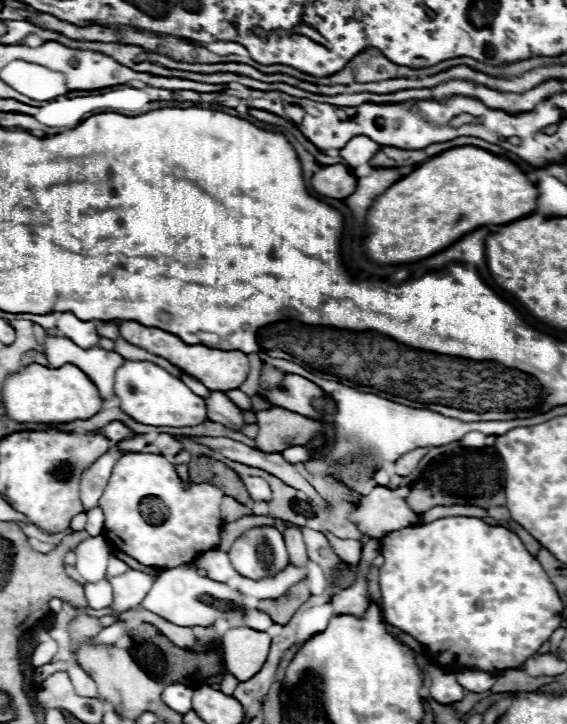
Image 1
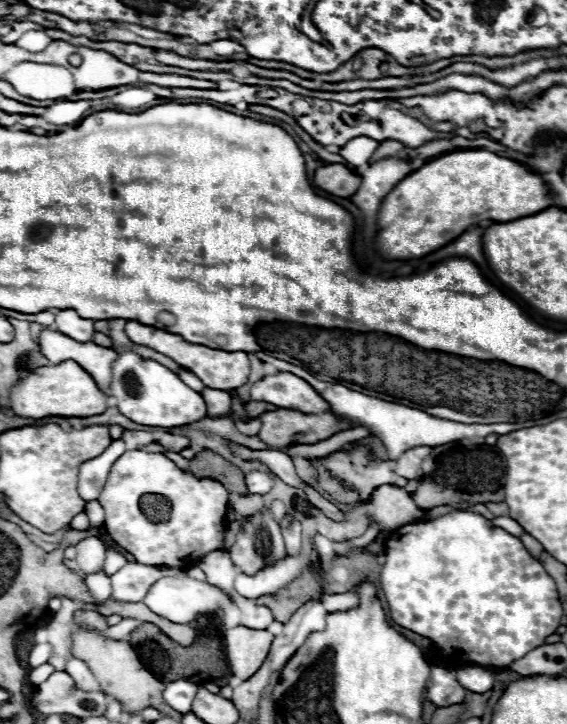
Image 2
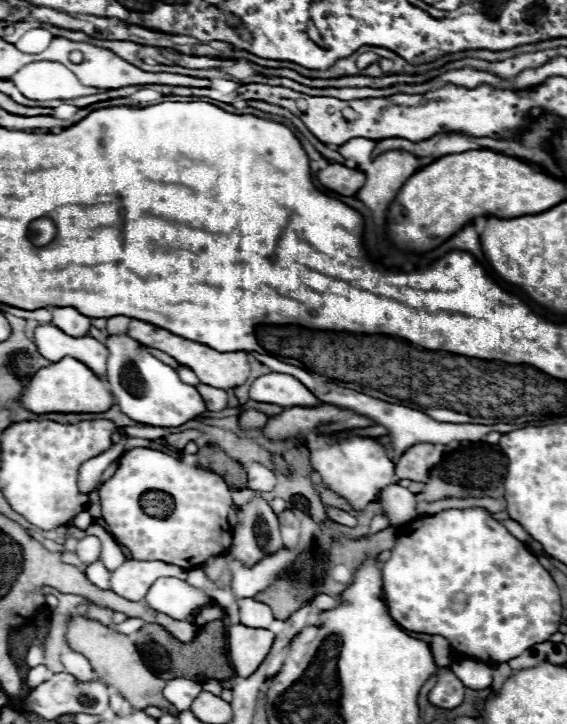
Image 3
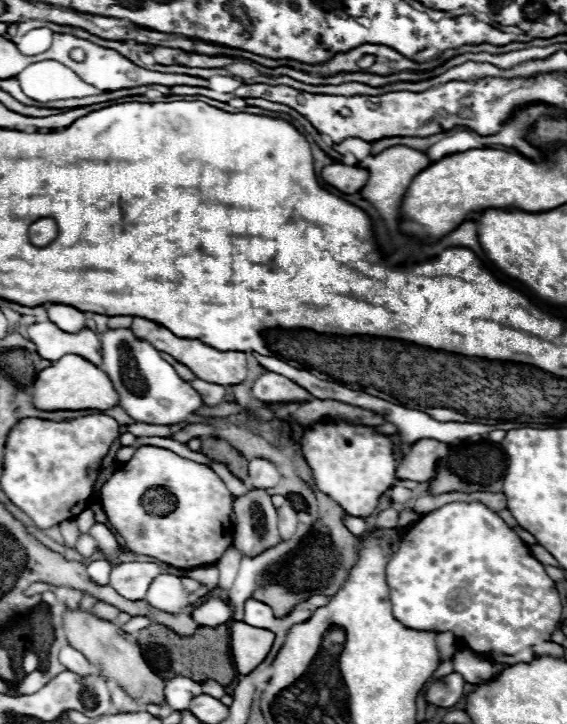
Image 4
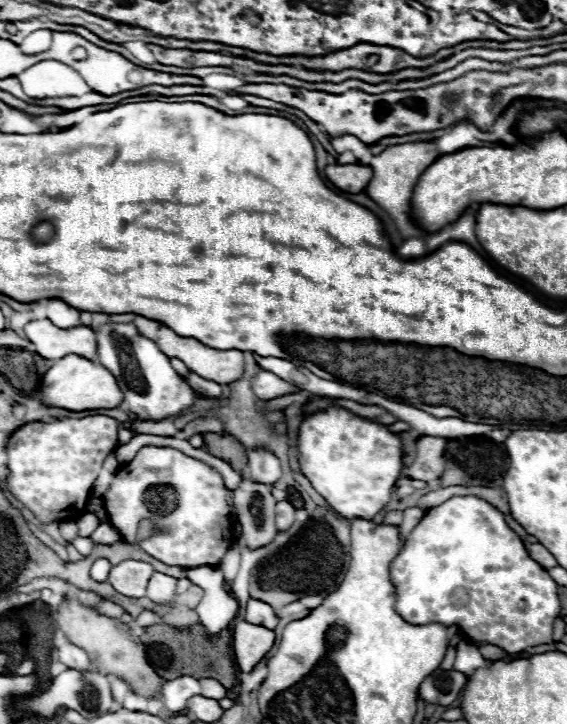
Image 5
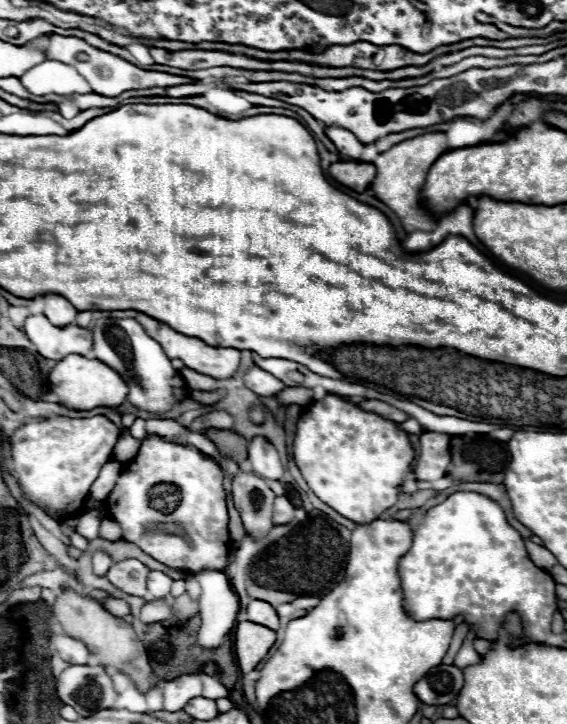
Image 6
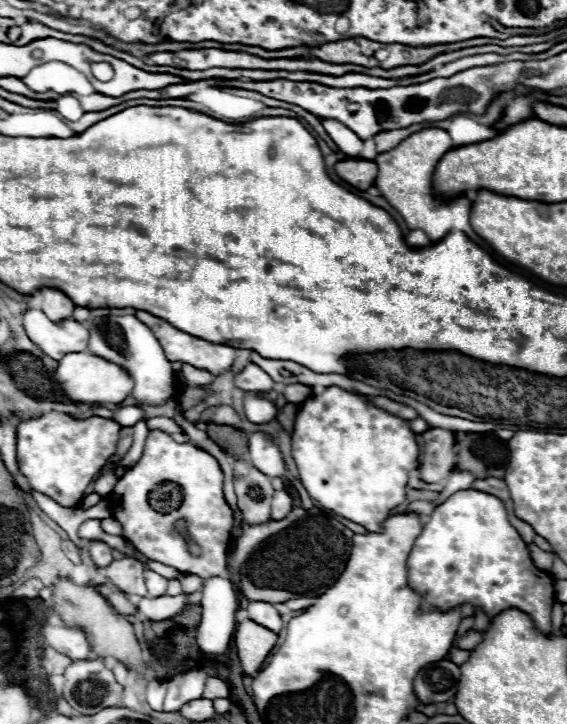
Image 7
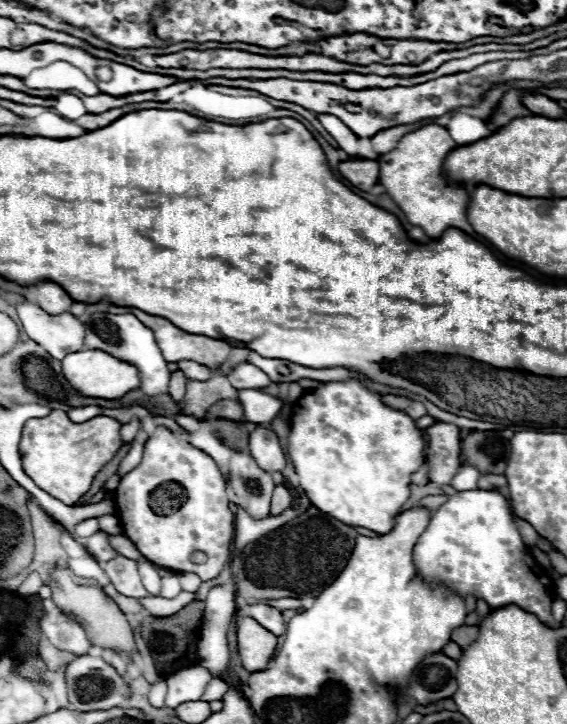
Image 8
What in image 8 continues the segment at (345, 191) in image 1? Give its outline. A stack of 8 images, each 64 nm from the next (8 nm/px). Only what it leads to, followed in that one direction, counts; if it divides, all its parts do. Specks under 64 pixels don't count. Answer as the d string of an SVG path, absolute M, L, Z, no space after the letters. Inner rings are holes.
M348 160L340 162L340 174L360 190L370 190L378 182L378 162L376 160Z

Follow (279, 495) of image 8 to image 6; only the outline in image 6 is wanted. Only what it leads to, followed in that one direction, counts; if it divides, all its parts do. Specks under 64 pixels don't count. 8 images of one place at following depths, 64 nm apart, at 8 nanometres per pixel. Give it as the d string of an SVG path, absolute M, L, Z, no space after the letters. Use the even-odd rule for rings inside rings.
M278 496L274 502L274 524L284 526L294 518L294 506L288 502L286 496Z

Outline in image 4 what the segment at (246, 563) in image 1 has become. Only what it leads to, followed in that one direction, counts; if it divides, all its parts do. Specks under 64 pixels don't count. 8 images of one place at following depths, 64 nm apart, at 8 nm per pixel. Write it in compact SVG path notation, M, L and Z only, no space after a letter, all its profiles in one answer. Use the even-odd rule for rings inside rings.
M254 488L234 500L234 548L242 556L258 556L280 542L278 516L266 490Z

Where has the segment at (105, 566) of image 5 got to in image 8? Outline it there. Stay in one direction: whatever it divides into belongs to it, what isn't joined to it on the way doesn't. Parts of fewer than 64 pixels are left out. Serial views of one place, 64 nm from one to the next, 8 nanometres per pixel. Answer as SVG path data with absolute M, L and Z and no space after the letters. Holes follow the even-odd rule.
M98 532L98 534L90 536L88 542L86 542L88 552L90 552L98 562L108 562L108 560L112 560L112 558L116 556L116 552L112 550L112 546L108 544L108 536L110 536L110 534L106 534L106 532Z

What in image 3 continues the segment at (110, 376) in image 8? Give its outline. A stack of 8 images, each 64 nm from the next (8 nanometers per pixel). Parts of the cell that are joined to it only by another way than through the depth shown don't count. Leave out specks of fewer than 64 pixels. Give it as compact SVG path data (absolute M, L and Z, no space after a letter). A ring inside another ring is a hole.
M62 358L56 364L40 368L24 386L18 402L34 414L82 414L82 412L106 412L112 406L112 394L106 390L106 382L100 380L90 368L76 358Z

